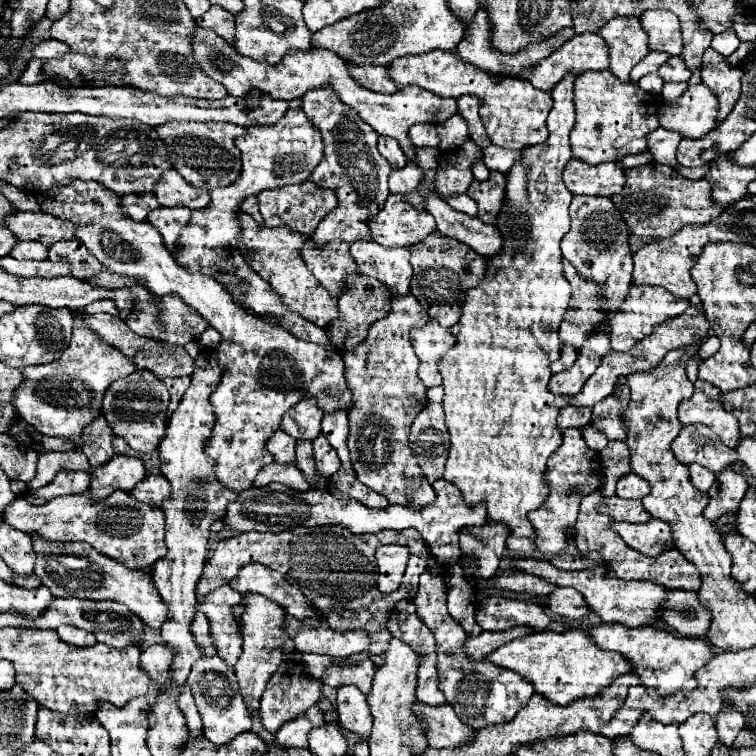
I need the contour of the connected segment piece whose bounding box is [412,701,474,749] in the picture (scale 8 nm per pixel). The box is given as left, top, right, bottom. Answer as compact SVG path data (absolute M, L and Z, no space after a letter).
M418 701L416 705L412 705L412 711L422 723L422 729L426 719L426 739L428 739L428 745L434 749L442 749L442 747L452 749L452 747L464 745L474 735L474 729L470 729L468 725L462 725L462 721L458 721L458 715L448 703L444 703L442 707L440 705L430 707Z

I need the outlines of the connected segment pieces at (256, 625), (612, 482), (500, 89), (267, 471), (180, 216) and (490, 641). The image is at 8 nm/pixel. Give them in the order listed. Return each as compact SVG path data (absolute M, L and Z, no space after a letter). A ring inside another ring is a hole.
M244 595L242 605L244 605L244 613L242 613L244 651L238 659L238 663L234 665L234 671L236 671L238 687L244 697L246 709L252 715L260 709L260 697L264 693L266 681L270 679L274 669L278 669L284 663L284 655L294 653L294 643L290 641L290 637L286 637L286 633L282 629L286 611L280 605L274 605L274 601L270 601L266 597L258 597L258 595ZM278 657L282 657L282 661L278 661Z
M610 441L600 451L600 457L602 457L602 467L604 467L604 483L602 483L600 493L610 497L614 495L618 479L632 473L630 447L624 441Z
M432 51L424 55L398 57L388 65L388 77L396 83L398 89L404 89L406 85L418 85L442 97L474 95L482 99L480 115L492 145L506 149L524 149L536 143L544 143L548 138L546 118L553 105L551 94L542 93L534 89L530 81L516 77L504 77L498 83L488 71L482 71L474 65L466 65L466 61L454 57L454 51Z
M272 463L272 465L262 467L258 471L256 479L252 481L252 485L254 487L262 487L262 485L268 485L272 481L284 483L284 485L288 485L292 489L298 489L298 491L310 489L310 485L308 485L306 477L302 475L302 471L296 465L292 465L292 463L286 463L286 465L284 463Z
M185 205L175 207L162 207L148 213L148 221L162 233L164 245L172 253L176 249L176 239L180 235L180 229L188 225L192 210Z
M510 627L510 629L504 629L504 631L482 631L478 637L468 637L466 643L464 643L466 645L464 649L466 649L470 659L480 661L490 651L494 651L494 647L498 649L500 645L510 643L512 639L524 637L526 633L530 633L530 629L524 629L524 627Z

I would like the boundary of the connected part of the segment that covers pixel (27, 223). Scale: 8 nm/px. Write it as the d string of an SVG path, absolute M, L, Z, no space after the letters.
M10 213L4 225L18 241L40 241L46 247L74 237L74 225L58 221L58 217L50 217L46 213Z

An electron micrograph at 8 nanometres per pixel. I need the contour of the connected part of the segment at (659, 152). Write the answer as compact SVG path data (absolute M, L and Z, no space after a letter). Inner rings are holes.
M658 127L654 133L650 133L648 141L650 141L650 153L652 153L654 161L678 169L680 165L676 161L676 147L678 147L680 139L682 137L678 133L662 129L662 127Z

